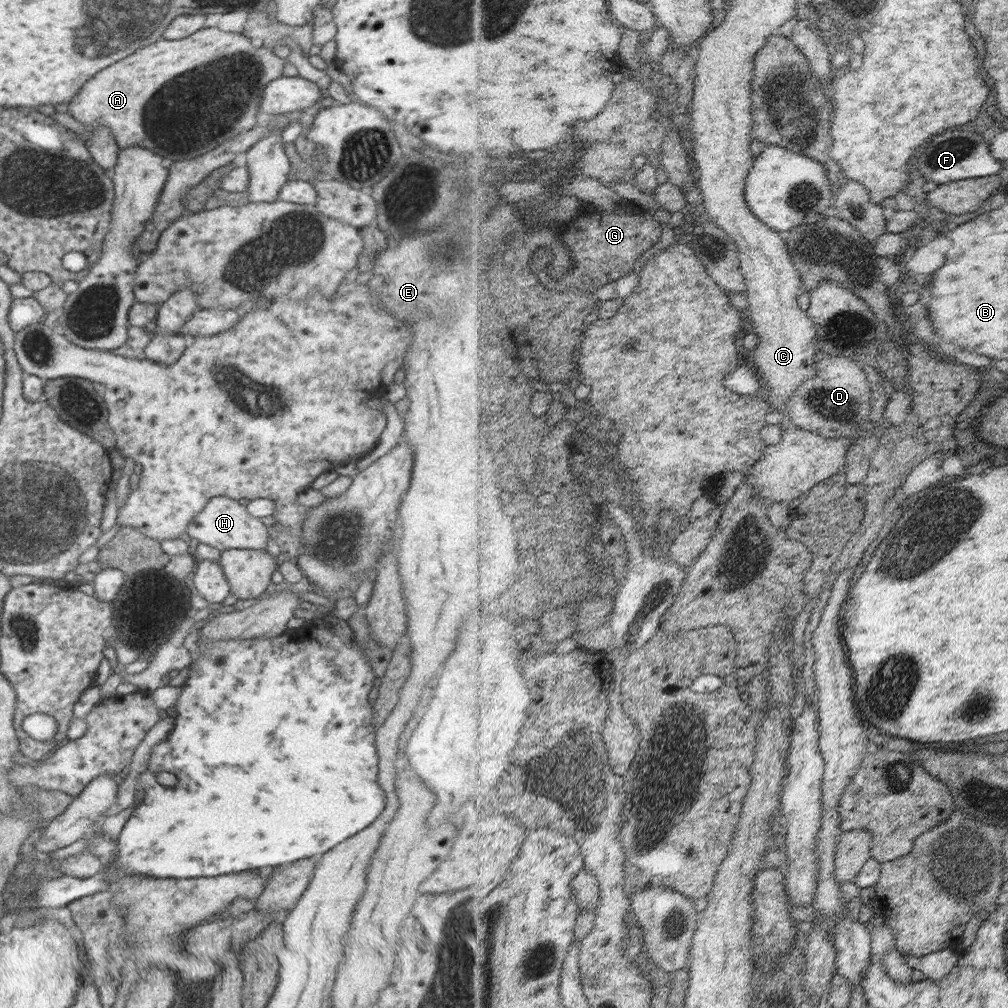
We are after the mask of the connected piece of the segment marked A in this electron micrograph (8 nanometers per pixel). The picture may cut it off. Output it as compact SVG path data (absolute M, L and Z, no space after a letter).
M207 27L186 36L181 39L160 39L152 44L145 44L136 49L130 56L123 58L112 65L112 68L106 68L100 72L100 76L94 76L82 85L80 94L77 94L68 104L70 114L76 122L82 124L84 128L95 130L96 127L108 127L112 136L120 149L133 147L138 145L147 149L155 149L155 144L148 140L144 130L144 109L150 99L170 80L174 80L176 76L182 76L198 66L210 64L225 56L232 54L240 54L252 52L254 50L253 41L249 40L246 35L226 32L218 29L218 27Z

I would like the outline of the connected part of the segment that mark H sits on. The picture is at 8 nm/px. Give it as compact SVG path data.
M227 496L214 497L205 506L205 509L191 520L187 528L187 533L192 538L196 538L198 542L209 544L219 551L228 549L265 550L272 531L262 523L260 518L245 512L244 506Z

